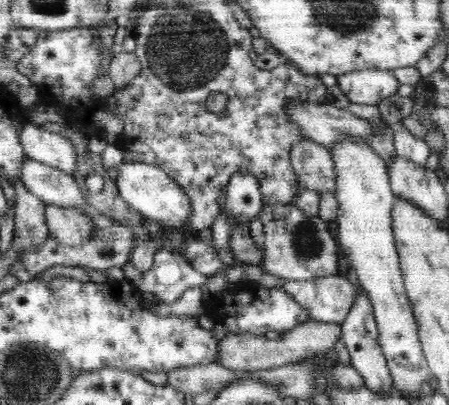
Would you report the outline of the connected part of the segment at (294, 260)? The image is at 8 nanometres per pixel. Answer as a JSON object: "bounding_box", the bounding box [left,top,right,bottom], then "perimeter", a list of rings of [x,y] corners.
{"bounding_box":[258,204,338,280],"perimeter":[[[263,204],[258,212],[264,223],[264,259],[260,267],[264,272],[283,280],[310,280],[338,274],[338,245],[330,234],[326,221],[319,216],[304,214],[296,205]]]}

